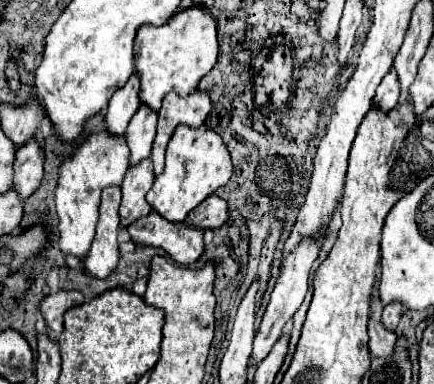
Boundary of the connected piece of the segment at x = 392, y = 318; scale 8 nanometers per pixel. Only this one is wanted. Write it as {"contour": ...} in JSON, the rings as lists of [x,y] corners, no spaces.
{"contour":[[[392,301],[392,305],[384,305],[384,315],[382,315],[384,327],[390,329],[390,331],[394,331],[394,329],[398,327],[400,315],[402,315],[402,305],[400,305],[400,301]]]}

